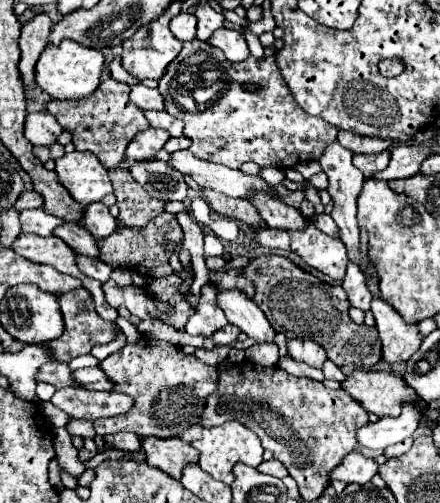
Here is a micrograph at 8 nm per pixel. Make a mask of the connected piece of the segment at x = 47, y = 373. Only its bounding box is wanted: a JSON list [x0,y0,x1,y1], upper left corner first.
[36,361,75,389]

